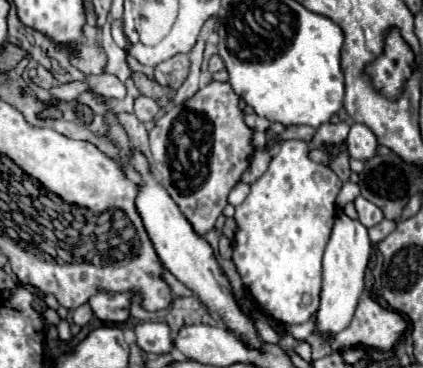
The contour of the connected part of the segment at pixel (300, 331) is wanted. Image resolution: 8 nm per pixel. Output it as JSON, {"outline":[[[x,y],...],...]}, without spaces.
{"outline":[[[316,314],[306,322],[306,324],[298,324],[298,326],[292,326],[290,332],[296,336],[296,340],[304,340],[306,336],[310,336],[316,328]]]}

